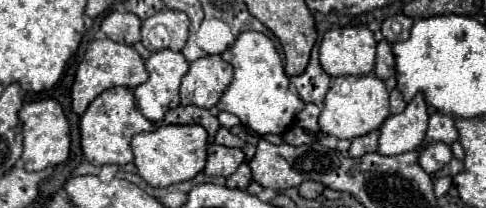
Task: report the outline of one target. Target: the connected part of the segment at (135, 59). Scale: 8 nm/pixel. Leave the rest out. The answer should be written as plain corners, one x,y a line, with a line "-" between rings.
95,39
87,47
85,57
77,67
77,75
75,75
75,83
73,83
73,91
71,91
71,97
73,97
71,107
77,115
83,115
85,109
89,107
89,103
105,89
111,89
117,85
125,85
125,87
133,89
133,87
141,85
143,81
147,81
147,77
149,77
149,73
145,69
145,63
131,45
115,43
111,39

